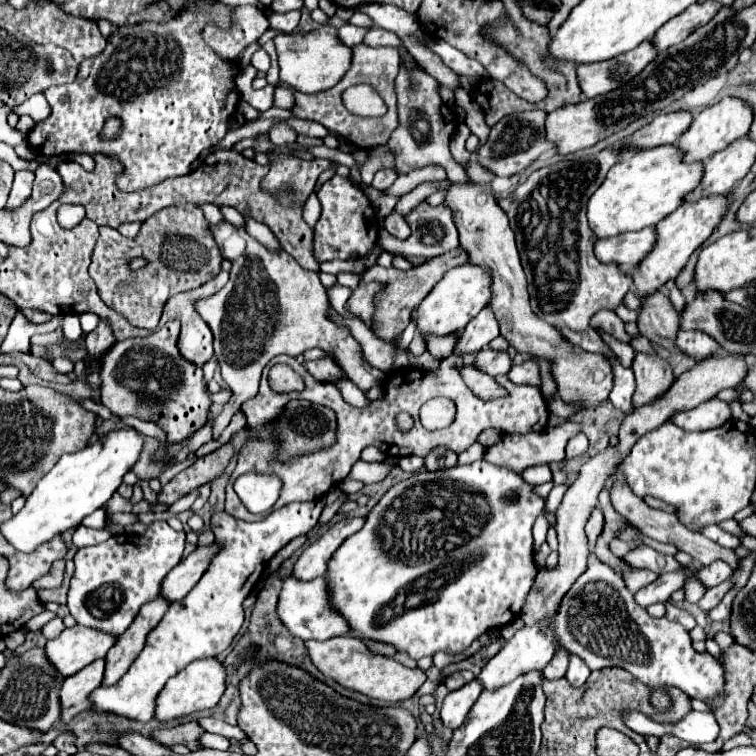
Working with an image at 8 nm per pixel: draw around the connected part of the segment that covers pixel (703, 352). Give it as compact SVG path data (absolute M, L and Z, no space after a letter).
M681 329L677 333L677 345L681 351L685 351L693 359L705 359L719 351L717 341L713 341L713 337L701 333L701 331L683 331Z

